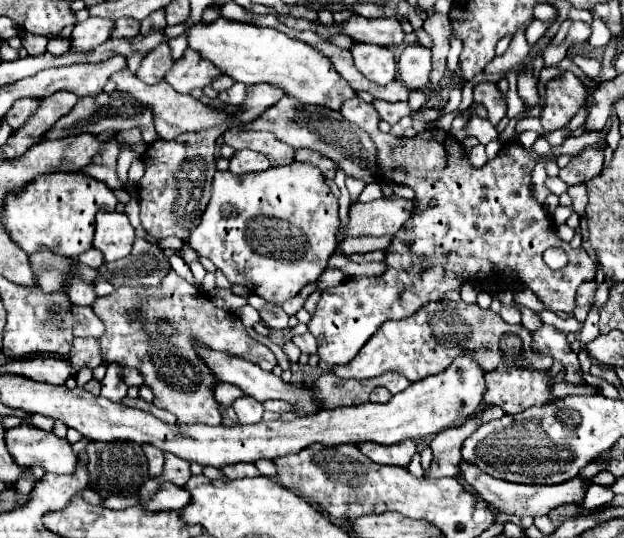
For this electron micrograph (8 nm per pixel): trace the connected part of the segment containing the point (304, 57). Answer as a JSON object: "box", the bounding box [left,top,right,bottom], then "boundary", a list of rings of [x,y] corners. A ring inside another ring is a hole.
{"box":[185,19,355,111],"boundary":[[[215,19],[211,23],[197,21],[185,29],[187,43],[203,59],[211,61],[223,75],[233,81],[255,85],[255,83],[273,83],[283,87],[287,95],[293,95],[301,103],[323,105],[339,111],[343,99],[355,97],[355,91],[349,83],[333,69],[331,61],[317,49],[309,47],[303,41],[291,39],[275,29],[259,29],[249,23],[235,23],[229,19]]]}

